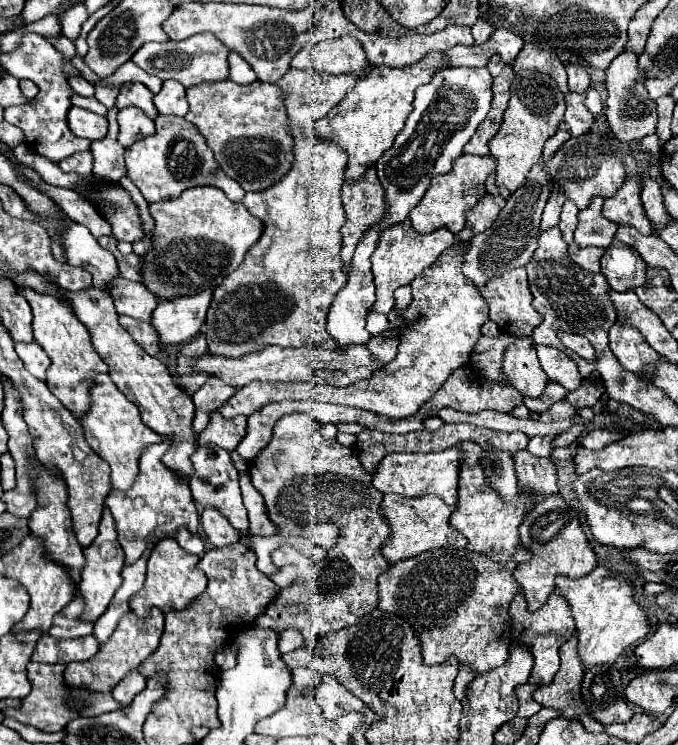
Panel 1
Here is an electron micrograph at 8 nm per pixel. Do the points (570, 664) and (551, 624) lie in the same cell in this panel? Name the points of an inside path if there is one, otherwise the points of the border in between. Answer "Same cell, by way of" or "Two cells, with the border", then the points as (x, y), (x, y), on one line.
Two cells, with the border (538, 687), (550, 684), (553, 681), (555, 674), (557, 674), (560, 668), (559, 650), (576, 633)

